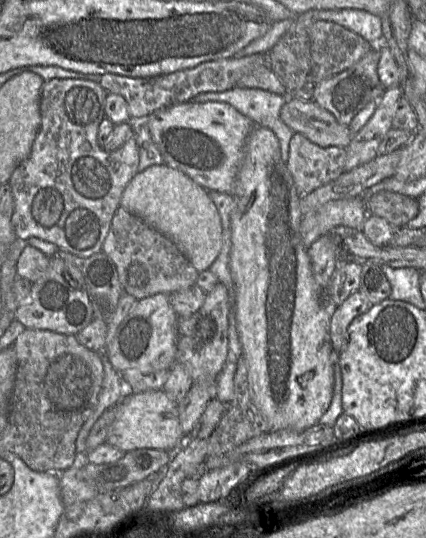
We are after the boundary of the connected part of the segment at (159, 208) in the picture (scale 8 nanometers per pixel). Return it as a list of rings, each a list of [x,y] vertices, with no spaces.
[[[165,164],[138,172],[124,189],[120,206],[167,236],[198,272],[208,270],[221,250],[221,219],[208,191]]]

